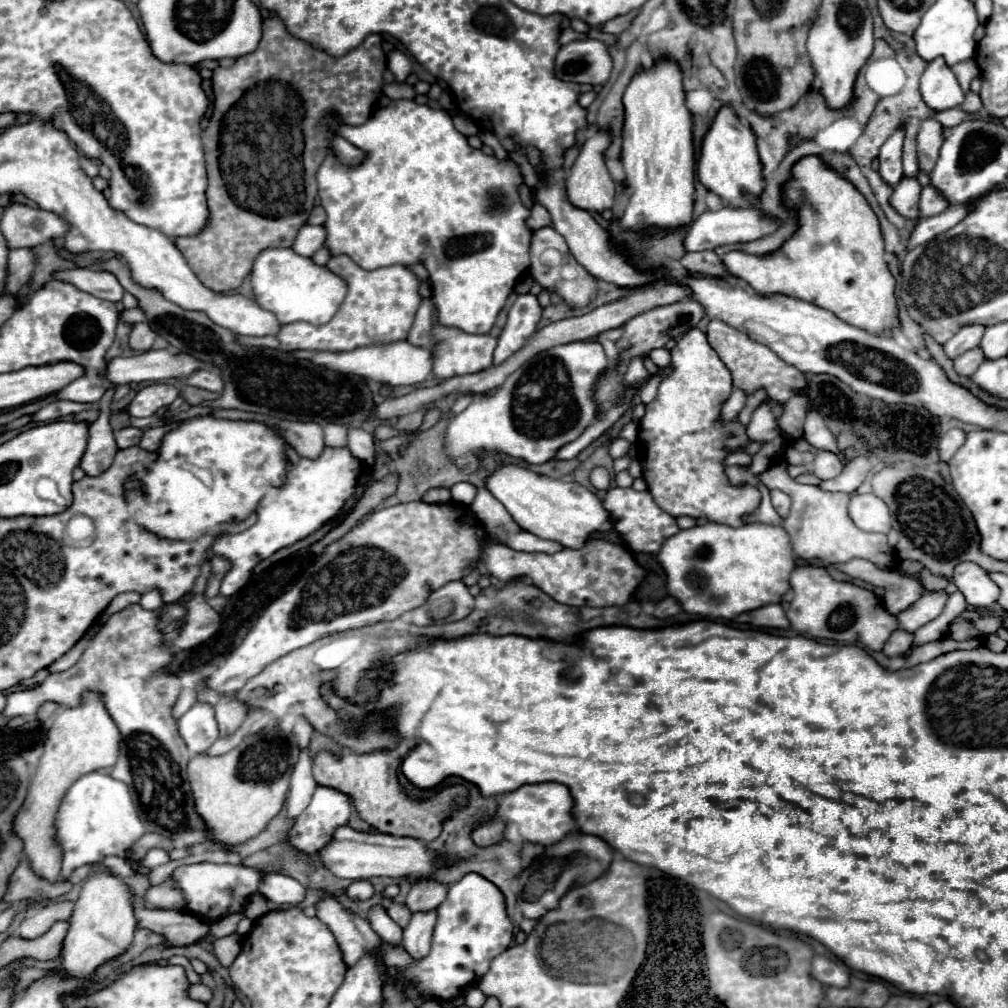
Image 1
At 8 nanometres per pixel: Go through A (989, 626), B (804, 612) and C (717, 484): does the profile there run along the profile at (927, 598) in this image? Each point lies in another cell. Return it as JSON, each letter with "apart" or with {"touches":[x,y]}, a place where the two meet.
{"A":"apart","B":{"touches":[897,620]},"C":"apart"}

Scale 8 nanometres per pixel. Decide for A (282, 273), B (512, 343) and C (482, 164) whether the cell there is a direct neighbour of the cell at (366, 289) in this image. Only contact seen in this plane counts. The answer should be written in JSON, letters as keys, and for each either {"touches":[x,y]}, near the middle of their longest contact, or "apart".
{"A":{"touches":[335,311]},"B":"apart","C":{"touches":[374,268]}}

